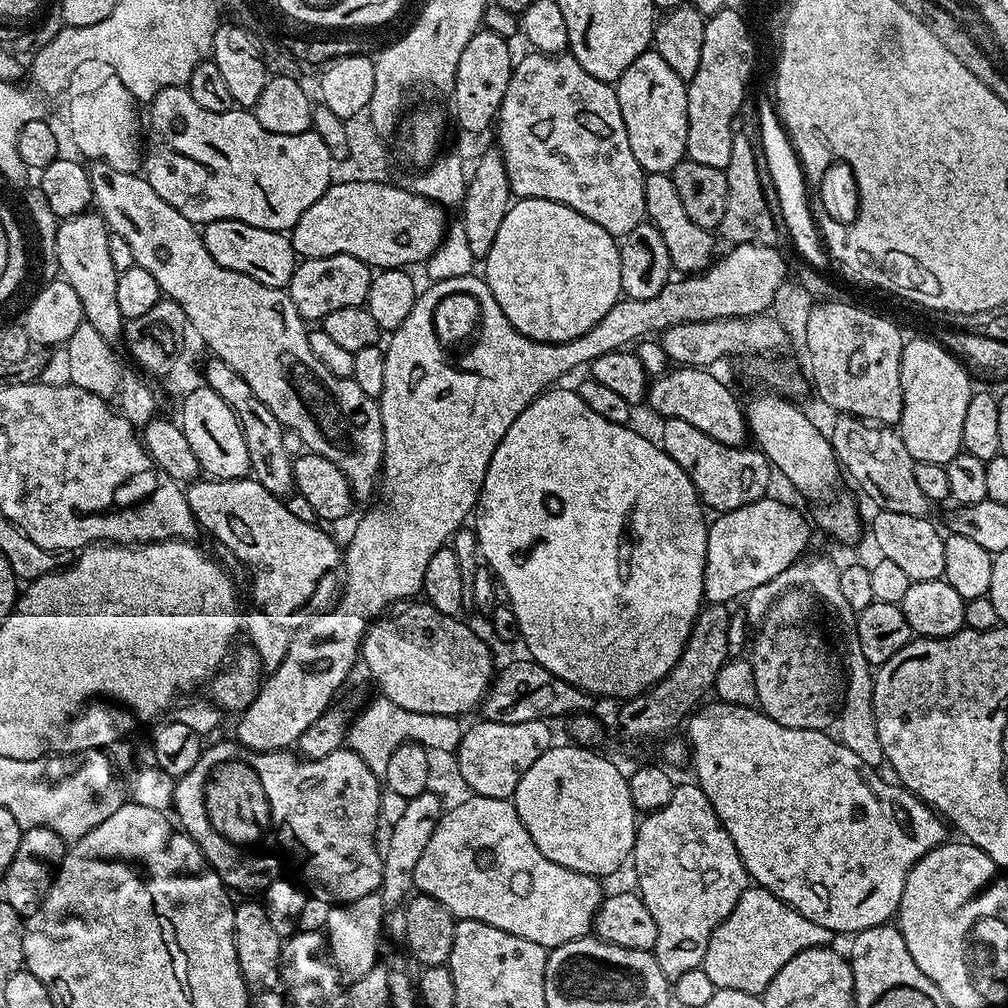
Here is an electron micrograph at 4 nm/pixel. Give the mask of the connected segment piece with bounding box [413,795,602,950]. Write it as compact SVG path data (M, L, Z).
M477 795L440 817L422 858L418 859L413 882L417 893L442 902L442 906L460 920L477 920L498 926L498 930L518 934L518 938L538 942L538 946L549 950L589 935L602 899L601 881L597 877L566 870L566 866L550 862L550 858L538 850L511 799Z

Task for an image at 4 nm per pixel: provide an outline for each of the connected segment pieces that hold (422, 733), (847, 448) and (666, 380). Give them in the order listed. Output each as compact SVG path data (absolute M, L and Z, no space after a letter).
M375 698L368 704L368 709L360 716L360 721L353 723L346 733L347 747L370 766L370 770L383 774L390 762L390 754L398 750L398 746L413 742L457 742L464 736L465 725L454 716L438 714L418 714L414 710L402 710L402 706L394 706L394 702L383 698Z
M840 414L835 419L828 437L847 477L849 474L881 511L926 518L932 502L915 483L916 463L900 434L891 427L865 422L855 416Z
M673 367L649 383L647 407L661 412L664 420L681 420L698 426L702 434L722 442L726 446L741 447L749 439L746 408L740 400L708 368Z

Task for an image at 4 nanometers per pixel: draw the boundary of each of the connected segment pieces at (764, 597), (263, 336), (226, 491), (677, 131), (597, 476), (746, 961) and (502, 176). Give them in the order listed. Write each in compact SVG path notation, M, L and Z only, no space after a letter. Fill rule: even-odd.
M807 553L800 557L786 568L775 578L770 578L768 582L756 586L745 597L746 618L754 628L764 623L764 618L772 608L774 602L784 593L788 593L795 588L811 592L817 599L823 600L834 610L834 614L839 624L845 629L844 640L846 644L846 662L844 668L847 676L845 677L845 692L841 708L838 712L836 727L838 726L837 737L841 744L848 750L853 751L858 758L862 759L864 765L870 765L878 768L883 765L884 751L882 744L878 739L877 719L874 718L873 708L873 682L875 680L874 670L871 664L864 658L861 649L860 638L857 634L856 625L858 623L858 614L847 603L839 587L841 578L841 567L830 557L824 554Z
M103 162L89 163L87 169L95 211L99 212L111 231L126 238L136 259L136 267L150 270L161 293L185 311L191 331L200 335L201 342L212 351L211 355L226 362L230 370L242 374L250 390L258 394L258 398L273 412L274 418L278 418L284 429L291 435L293 432L305 444L303 447L307 451L330 458L330 462L334 462L334 466L338 466L338 470L342 470L350 482L352 495L357 501L368 500L375 492L377 495L378 481L384 467L384 435L378 400L364 396L353 379L334 375L324 363L314 358L306 321L298 314L287 291L262 286L262 282L254 282L254 278L246 274L218 266L218 262L210 258L210 250L206 250L201 229L158 198L158 194L154 194L154 186L150 186L143 175L114 170L114 166L106 166Z
M201 478L199 480L192 481L187 485L186 495L188 497L188 505L190 510L194 514L197 525L201 529L204 528L217 540L220 544L225 544L242 563L248 567L248 572L252 575L252 600L254 603L255 611L265 612L269 618L274 622L278 622L278 626L287 628L289 630L295 630L301 628L301 626L307 622L311 616L315 616L317 612L327 609L329 605L337 599L338 589L342 584L342 548L341 545L336 545L326 533L323 532L323 527L311 524L310 522L300 522L298 518L290 514L287 510L285 501L281 497L270 494L270 490L266 490L266 486L262 486L257 480L251 478L245 478L243 480L213 480L211 478Z
M649 50L634 58L630 66L615 81L618 110L626 122L630 150L638 158L645 173L671 173L672 167L685 159L688 150L688 89L686 81L678 78L656 51Z
M564 386L540 393L526 406L526 410L522 410L522 414L518 414L518 418L514 418L502 442L498 442L498 450L494 450L494 458L490 458L490 466L486 470L478 511L474 516L477 546L483 563L492 569L499 587L508 591L507 603L512 605L514 614L518 614L522 644L528 647L527 655L531 659L546 666L550 674L558 674L558 678L578 686L584 692L591 692L593 697L631 698L647 692L653 684L670 674L686 646L692 623L705 603L706 512L696 494L696 487L690 478L686 478L682 466L667 456L655 439L647 440L632 426L606 422L606 418L594 414L594 410L582 402L579 391L572 389L571 392L560 387Z
M749 886L742 894L742 898L738 898L730 915L716 927L714 934L710 934L702 967L706 978L710 978L710 982L714 982L716 988L742 990L751 996L760 996L770 986L774 974L778 974L778 970L782 970L782 966L786 966L790 958L802 954L802 950L831 945L832 940L834 934L826 926L810 922L810 918L798 914L798 910L794 910L789 904L784 904L774 893L767 892L765 888Z
M491 146L476 160L476 165L471 165L470 175L467 177L464 186L464 198L458 205L458 223L462 226L462 230L466 230L466 243L470 245L470 254L473 261L482 262L490 254L490 246L494 246L494 238L498 235L498 230L502 227L502 218L506 218L510 205L513 203L514 197L512 187L508 181L506 174L506 166L504 159L500 153L499 147Z

